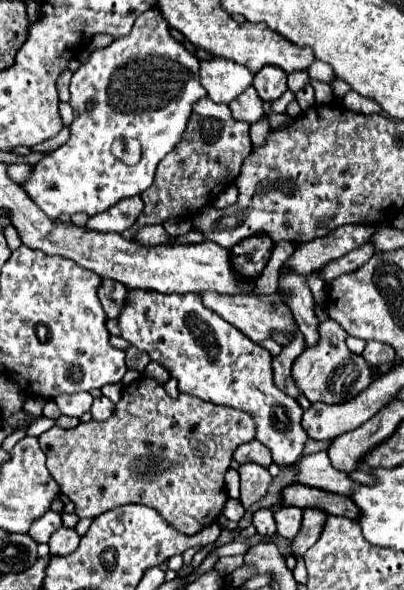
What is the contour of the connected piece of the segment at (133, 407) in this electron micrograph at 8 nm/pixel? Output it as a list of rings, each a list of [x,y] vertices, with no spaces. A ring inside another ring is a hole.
[[[141,377],[123,387],[121,399],[107,421],[79,423],[75,429],[61,429],[55,425],[39,437],[39,443],[47,455],[47,469],[51,471],[51,477],[59,483],[61,493],[75,505],[77,517],[95,519],[109,509],[127,503],[141,503],[159,511],[177,531],[195,535],[219,519],[227,501],[225,473],[235,449],[251,439],[255,439],[255,423],[247,413],[183,393],[173,399],[155,379]]]

